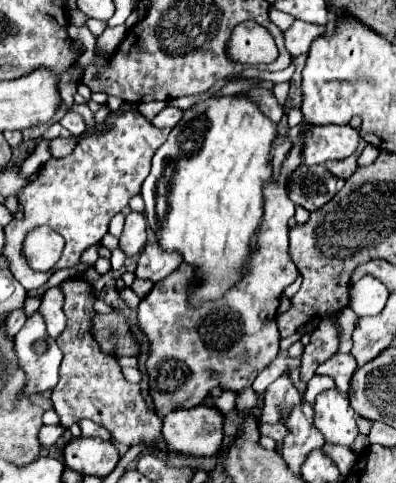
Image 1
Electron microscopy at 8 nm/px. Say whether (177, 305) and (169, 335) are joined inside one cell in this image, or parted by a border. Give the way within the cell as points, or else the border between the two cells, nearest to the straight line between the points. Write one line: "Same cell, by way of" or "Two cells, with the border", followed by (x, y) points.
Same cell, by way of (179, 321)

